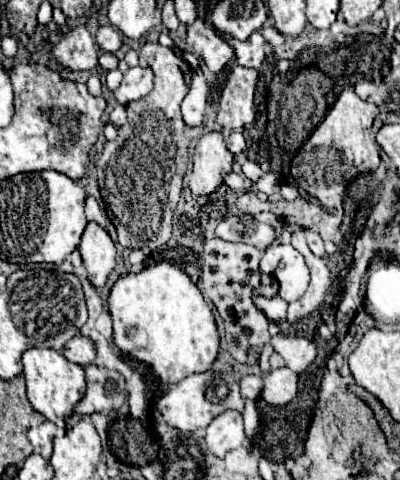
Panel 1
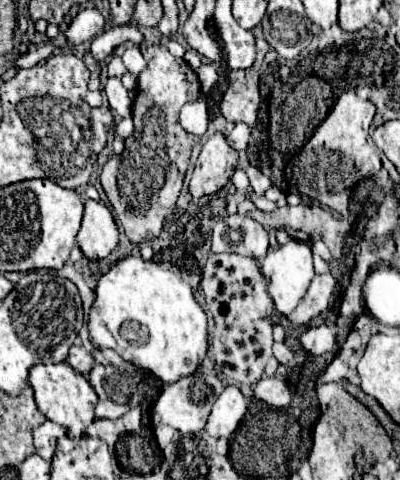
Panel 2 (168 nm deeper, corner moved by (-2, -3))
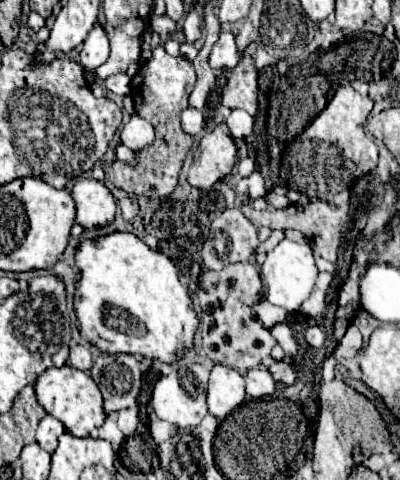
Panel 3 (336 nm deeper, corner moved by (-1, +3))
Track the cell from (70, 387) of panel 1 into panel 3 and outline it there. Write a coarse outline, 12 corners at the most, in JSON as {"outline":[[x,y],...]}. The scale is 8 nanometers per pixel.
{"outline":[[51,367],[35,383],[39,405],[73,437],[105,421],[85,371]]}

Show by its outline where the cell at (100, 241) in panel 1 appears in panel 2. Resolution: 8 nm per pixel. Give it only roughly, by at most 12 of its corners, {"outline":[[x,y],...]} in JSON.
{"outline":[[86,199],[76,243],[90,261],[118,245],[116,223],[102,203]]}

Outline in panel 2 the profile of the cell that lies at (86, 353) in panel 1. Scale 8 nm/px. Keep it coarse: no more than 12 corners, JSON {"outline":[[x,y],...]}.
{"outline":[[72,345],[66,363],[88,375],[94,367],[92,353]]}

